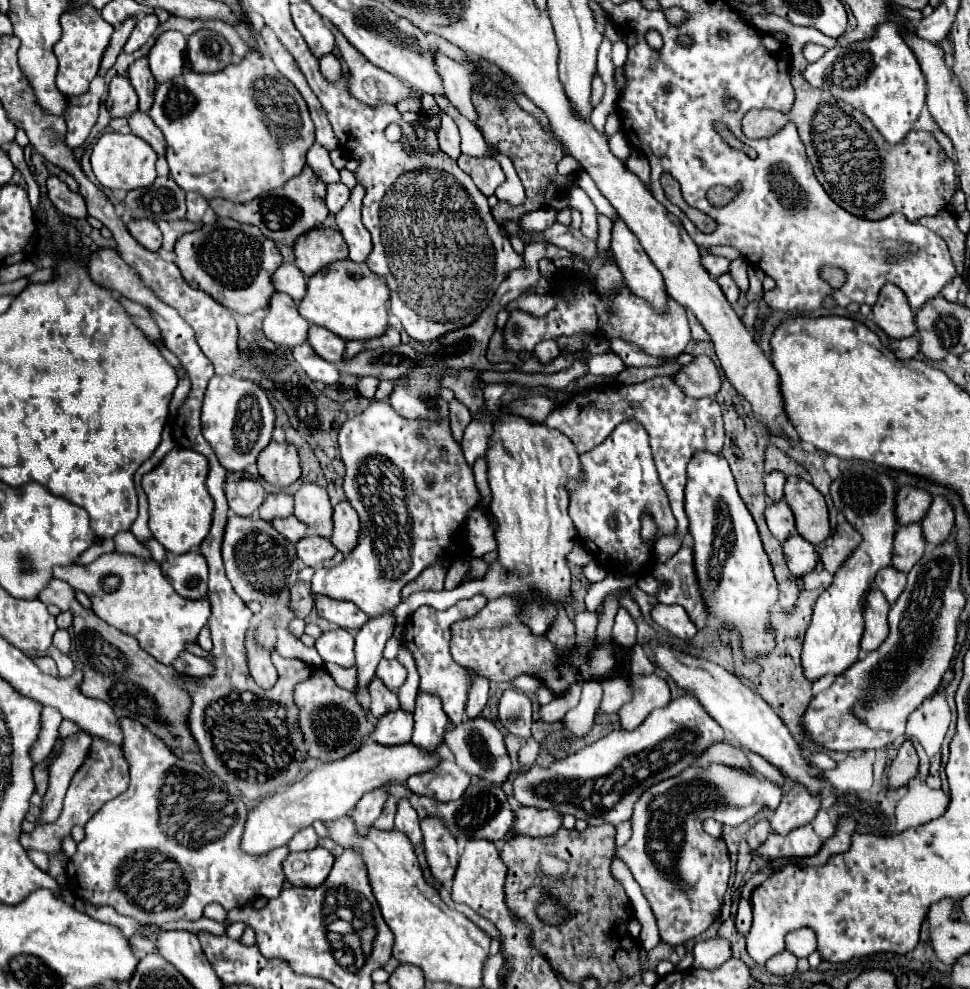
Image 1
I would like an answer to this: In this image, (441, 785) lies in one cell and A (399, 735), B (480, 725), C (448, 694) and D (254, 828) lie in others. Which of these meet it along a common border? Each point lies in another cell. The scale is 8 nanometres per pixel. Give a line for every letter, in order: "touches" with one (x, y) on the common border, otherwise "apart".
A: apart
B: touches (462, 768)
C: apart
D: touches (424, 772)

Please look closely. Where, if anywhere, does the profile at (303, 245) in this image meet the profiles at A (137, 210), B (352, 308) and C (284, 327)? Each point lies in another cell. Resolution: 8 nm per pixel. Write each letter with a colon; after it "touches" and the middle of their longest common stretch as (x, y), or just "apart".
A: apart
B: touches (328, 266)
C: apart

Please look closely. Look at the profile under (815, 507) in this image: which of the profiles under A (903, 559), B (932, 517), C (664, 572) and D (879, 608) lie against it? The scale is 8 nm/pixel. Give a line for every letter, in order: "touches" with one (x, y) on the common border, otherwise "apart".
A: apart
B: apart
C: apart
D: apart

